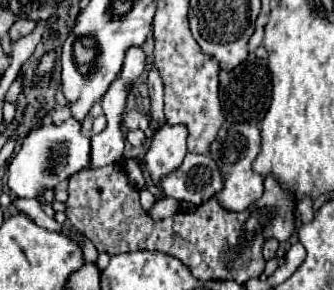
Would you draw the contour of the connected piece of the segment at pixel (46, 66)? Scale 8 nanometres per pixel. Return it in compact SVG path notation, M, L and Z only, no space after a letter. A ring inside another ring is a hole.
M49 52L49 54L45 54L45 56L41 58L39 68L37 68L37 74L41 74L41 76L49 76L51 70L53 70L53 66L55 66L55 54Z

